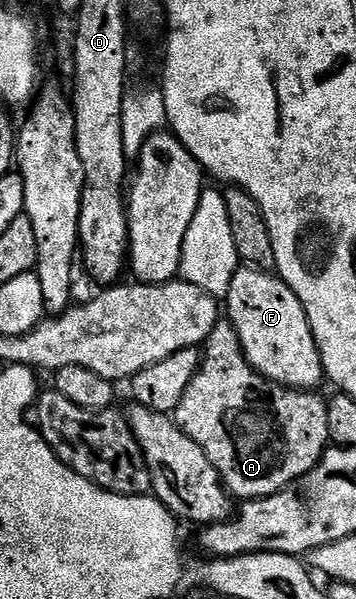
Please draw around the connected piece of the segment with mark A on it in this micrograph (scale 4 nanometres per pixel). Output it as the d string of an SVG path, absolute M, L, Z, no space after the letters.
M220 322L207 335L199 373L189 382L181 398L181 406L174 410L173 419L186 436L193 438L193 442L205 450L232 497L239 499L240 496L240 501L246 502L290 488L319 464L319 459L329 447L329 418L327 400L315 395L319 394L286 388L284 384L262 376L248 362L235 327L230 322Z

